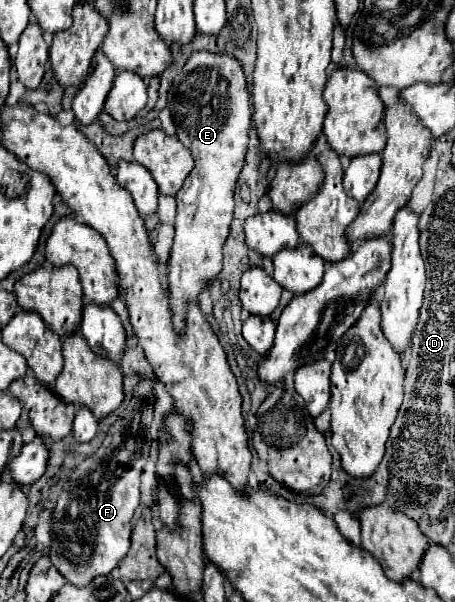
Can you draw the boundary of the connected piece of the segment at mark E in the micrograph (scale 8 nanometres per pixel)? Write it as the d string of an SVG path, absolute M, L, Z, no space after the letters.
M195 52L191 54L191 58L187 60L187 64L183 66L183 70L175 76L173 80L173 86L169 90L169 110L173 114L173 122L177 126L177 138L183 142L185 148L191 150L193 154L193 160L195 160L195 168L191 170L191 174L185 178L185 184L183 188L179 190L179 194L175 196L177 198L177 220L175 220L175 240L173 240L173 248L171 248L171 256L169 256L169 294L171 294L171 312L173 312L173 324L175 328L183 328L183 318L185 318L185 308L183 304L187 300L197 300L199 292L201 292L201 284L203 282L209 282L213 278L219 276L221 272L221 248L227 240L227 234L229 234L229 224L233 220L233 194L235 194L235 188L237 188L237 178L241 174L241 168L245 164L245 154L247 154L247 146L249 146L249 134L251 134L251 106L249 106L249 94L247 94L247 82L245 82L245 74L243 74L243 68L239 64L239 60L235 56L229 56L229 54L211 54L211 52Z

